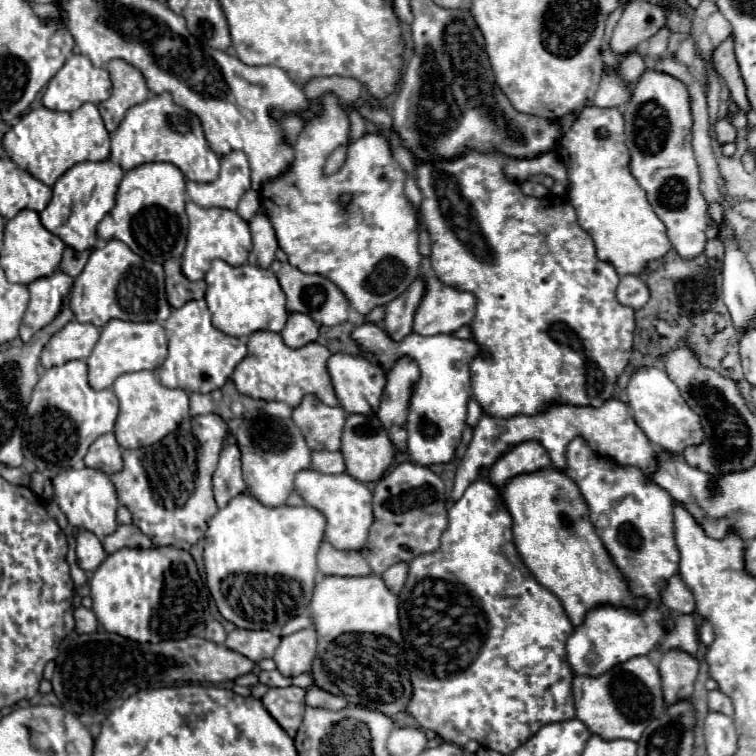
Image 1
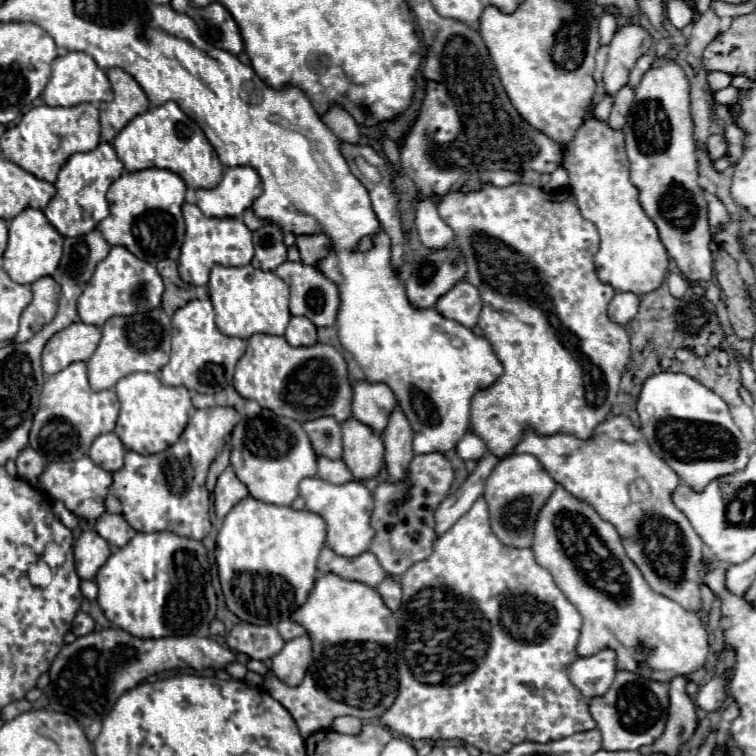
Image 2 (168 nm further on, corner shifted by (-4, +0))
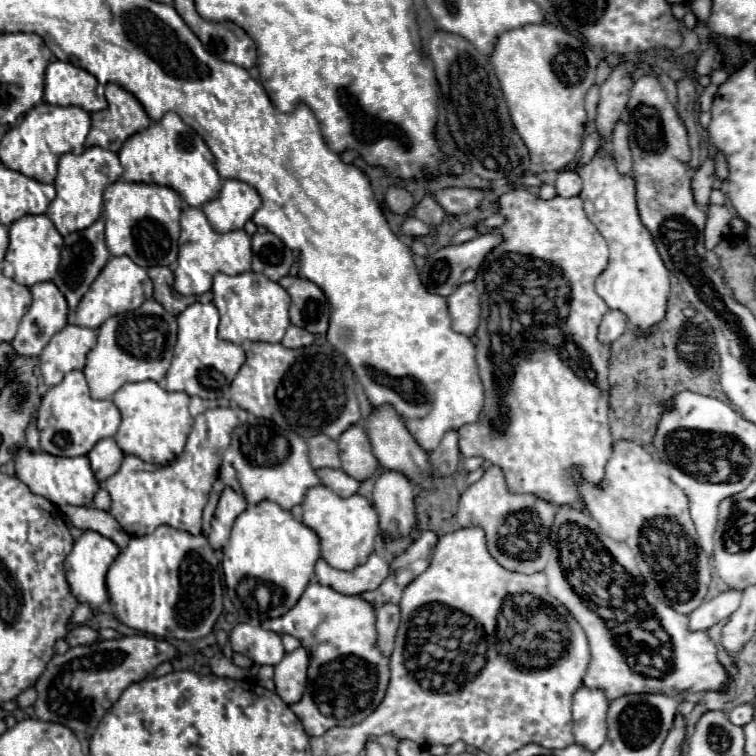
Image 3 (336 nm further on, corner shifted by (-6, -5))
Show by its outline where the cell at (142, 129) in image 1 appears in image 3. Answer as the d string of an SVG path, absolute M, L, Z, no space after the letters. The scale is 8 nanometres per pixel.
M165 113L157 123L131 135L119 151L123 179L133 183L157 183L175 189L187 205L201 207L203 203L215 199L223 181L215 169L215 157L205 145L205 141L181 121L177 113Z

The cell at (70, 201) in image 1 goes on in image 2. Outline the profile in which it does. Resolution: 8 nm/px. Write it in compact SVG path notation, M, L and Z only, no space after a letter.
M101 142L95 150L73 154L57 176L57 182L55 182L57 194L51 198L51 202L43 210L47 220L63 236L69 236L69 238L91 232L109 214L109 204L105 194L111 182L115 182L121 174L123 174L123 164L117 158L113 146L107 142Z

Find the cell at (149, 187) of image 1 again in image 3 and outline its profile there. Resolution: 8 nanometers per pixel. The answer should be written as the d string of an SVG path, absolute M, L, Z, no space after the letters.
M117 181L105 189L103 195L105 211L105 241L111 255L127 255L141 267L167 265L173 267L177 261L177 241L179 241L179 217L181 217L181 197L171 187L155 183L129 183Z

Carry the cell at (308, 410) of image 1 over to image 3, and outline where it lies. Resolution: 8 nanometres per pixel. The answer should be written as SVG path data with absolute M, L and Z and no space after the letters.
M319 433L311 439L307 439L307 445L309 445L309 459L315 469L321 469L321 467L339 469L341 467L339 447L337 447L335 439Z

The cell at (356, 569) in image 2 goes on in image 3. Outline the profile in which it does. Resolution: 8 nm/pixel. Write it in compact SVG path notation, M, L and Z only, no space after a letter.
M371 553L367 563L351 571L333 569L327 561L319 559L315 565L315 575L321 585L329 585L339 593L361 595L365 591L377 589L387 579L387 569L389 569L389 563L381 559L377 553Z

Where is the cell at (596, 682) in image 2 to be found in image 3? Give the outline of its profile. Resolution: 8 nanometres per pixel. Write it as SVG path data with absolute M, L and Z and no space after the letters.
M581 685L577 691L575 691L575 697L573 697L573 733L575 733L575 743L581 743L585 745L589 751L597 751L605 737L607 737L607 723L605 723L605 715L607 715L607 707L609 707L609 701L605 697L605 693L601 689L587 689L585 685Z

